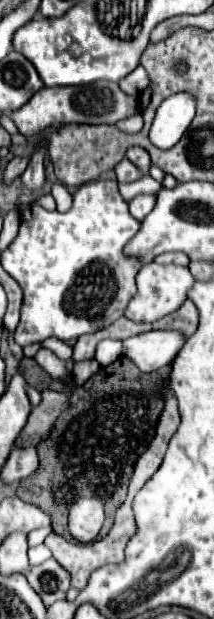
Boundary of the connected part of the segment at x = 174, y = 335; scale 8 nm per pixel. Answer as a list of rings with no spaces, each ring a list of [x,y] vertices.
[[[152,330],[126,338],[122,344],[122,354],[132,360],[140,372],[154,372],[170,364],[184,346],[184,336],[174,330]]]

